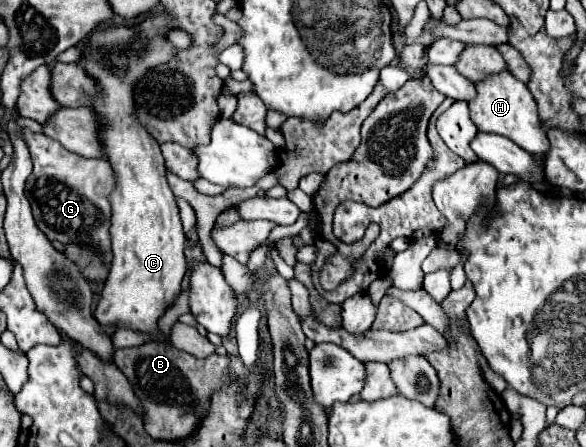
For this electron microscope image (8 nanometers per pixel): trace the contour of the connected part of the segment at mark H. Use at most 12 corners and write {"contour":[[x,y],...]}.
{"contour":[[503,71],[475,83],[479,131],[547,153],[535,99]]}

